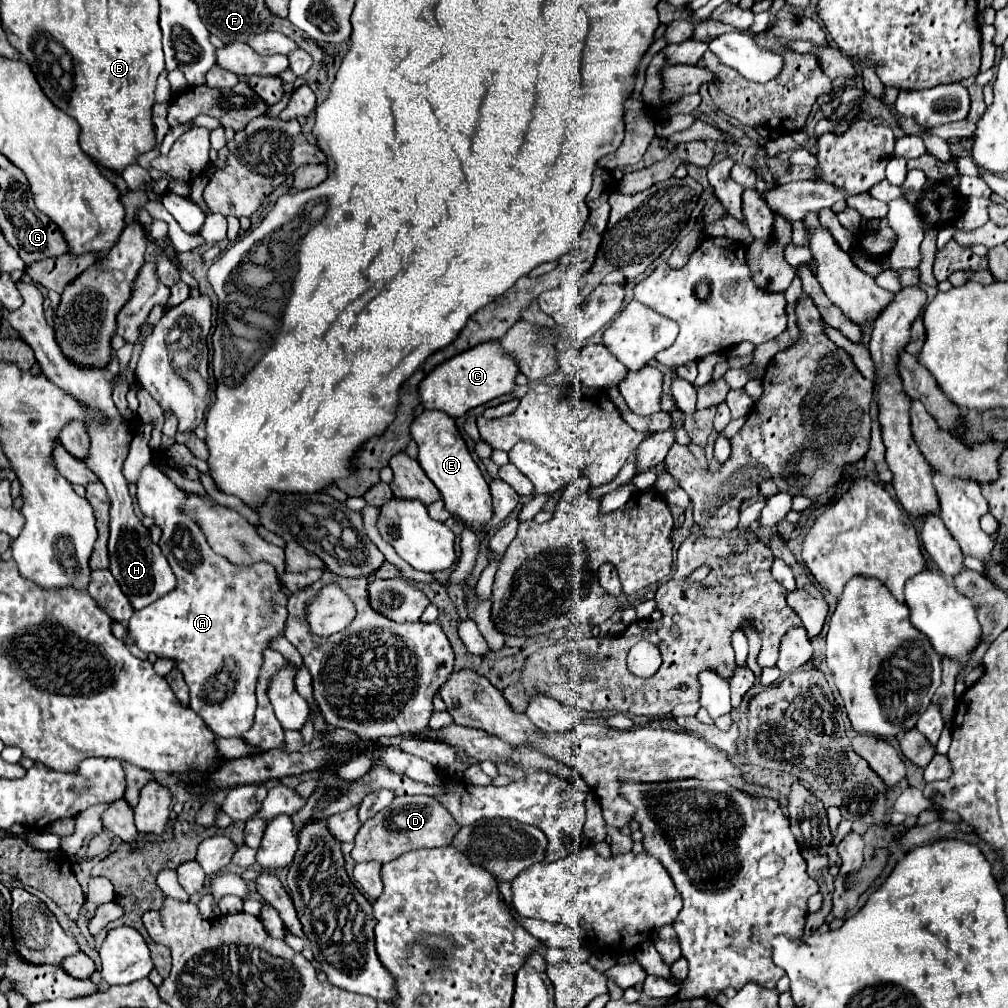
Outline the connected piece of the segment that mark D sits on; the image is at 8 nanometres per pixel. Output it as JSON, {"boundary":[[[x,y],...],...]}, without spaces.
{"boundary":[[[398,796],[392,800],[388,808],[384,808],[372,820],[362,824],[362,828],[356,834],[354,850],[350,852],[350,856],[354,858],[354,862],[374,860],[374,862],[386,864],[410,850],[448,846],[458,830],[460,828],[456,826],[456,822],[452,822],[452,816],[434,798]]]}

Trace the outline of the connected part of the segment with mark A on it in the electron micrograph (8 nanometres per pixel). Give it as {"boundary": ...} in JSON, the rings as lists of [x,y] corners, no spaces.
{"boundary":[[[144,466],[136,482],[138,506],[146,516],[152,516],[156,526],[162,528],[162,540],[158,542],[164,556],[168,558],[178,586],[166,596],[152,602],[148,608],[134,612],[128,622],[130,634],[142,652],[166,656],[176,660],[176,668],[184,672],[184,680],[190,688],[190,708],[210,726],[214,734],[244,734],[254,722],[256,710],[256,678],[262,664],[262,650],[268,648],[270,640],[284,630],[286,622],[286,596],[280,592],[276,570],[268,562],[254,562],[250,566],[236,566],[228,558],[216,554],[202,528],[184,510],[186,496],[176,488],[156,466]]]}

